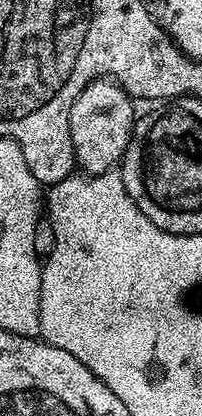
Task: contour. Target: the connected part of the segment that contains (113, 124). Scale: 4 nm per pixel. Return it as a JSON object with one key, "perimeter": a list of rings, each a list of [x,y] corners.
{"perimeter":[[[112,79],[90,81],[87,87],[83,87],[75,103],[71,103],[69,130],[73,156],[76,168],[82,174],[94,177],[120,166],[121,158],[124,157],[133,134],[135,124],[133,105],[135,105],[134,98]]]}

